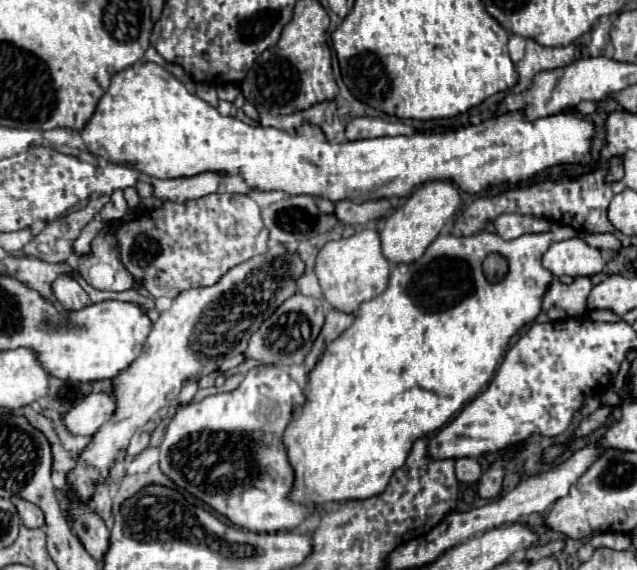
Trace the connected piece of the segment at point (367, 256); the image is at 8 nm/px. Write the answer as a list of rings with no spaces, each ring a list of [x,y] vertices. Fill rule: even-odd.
[[[363,228],[351,238],[327,242],[315,260],[315,274],[321,284],[323,300],[339,312],[355,312],[361,302],[379,296],[387,288],[389,262],[381,254],[379,234],[373,228]]]

